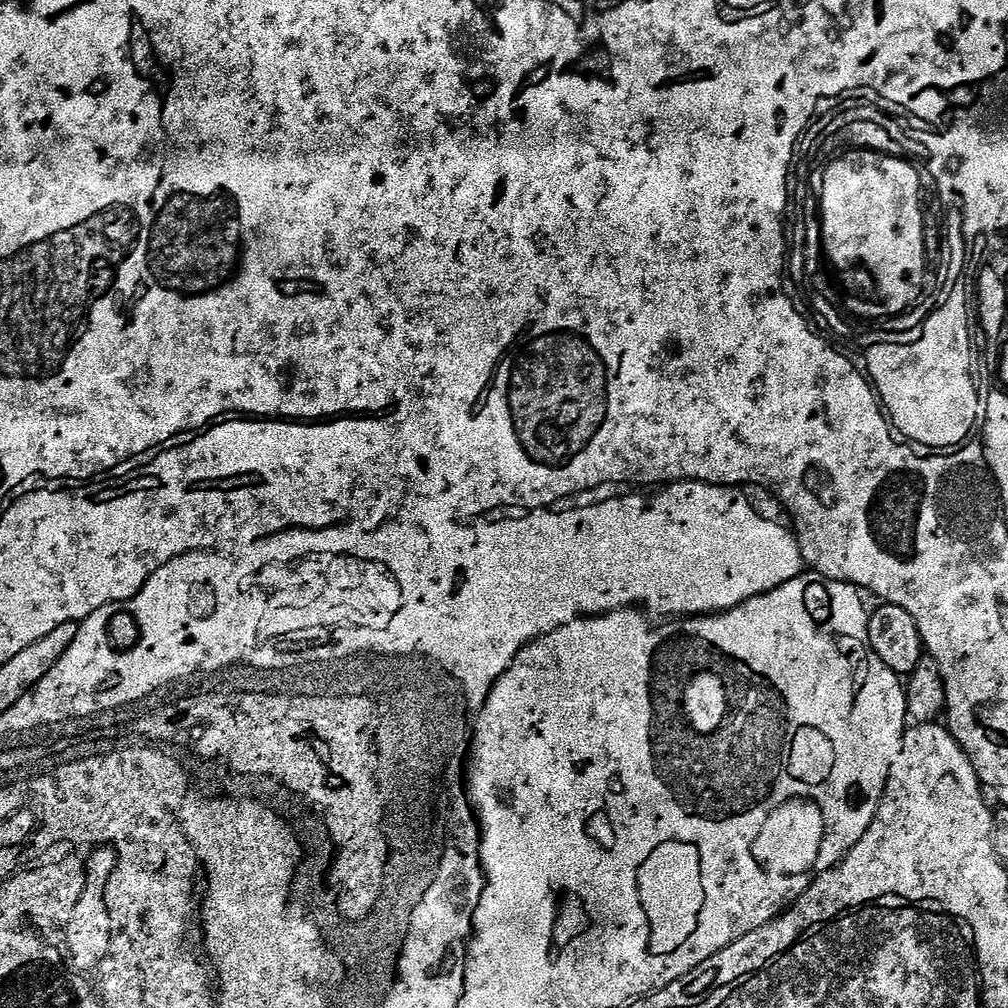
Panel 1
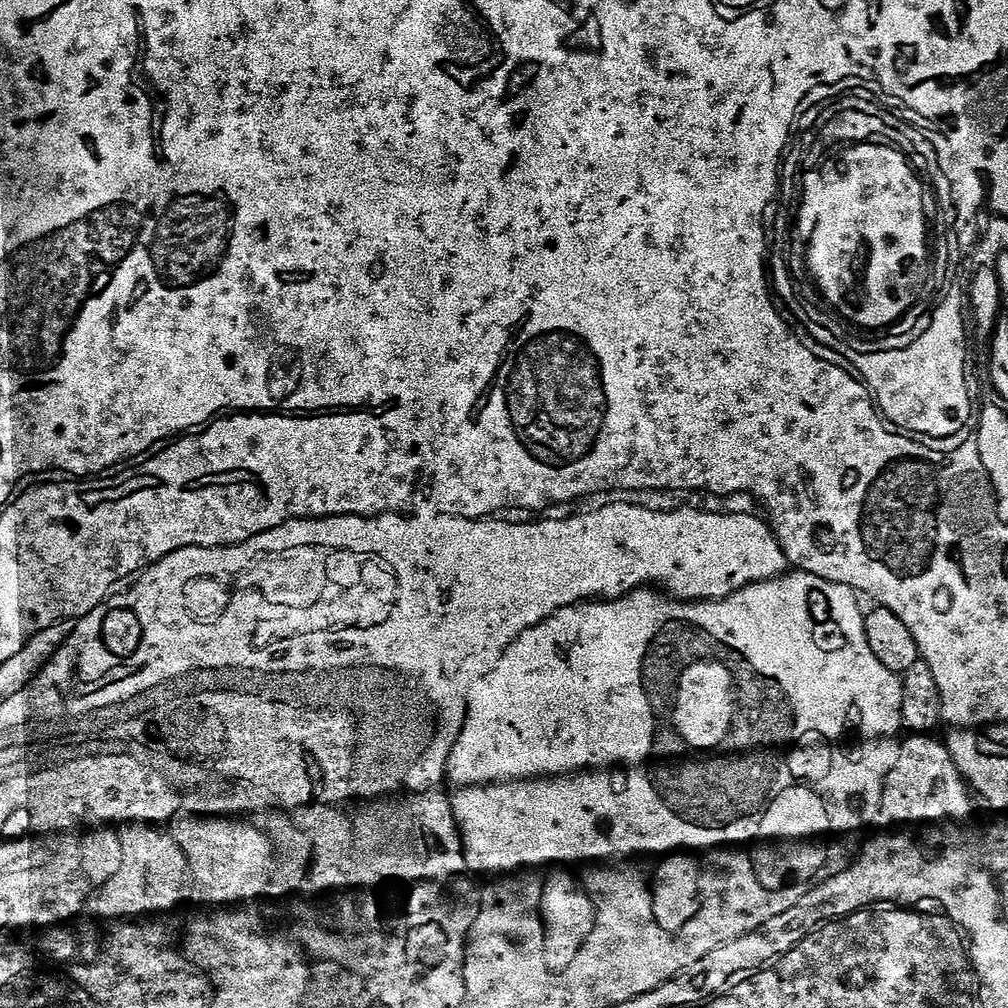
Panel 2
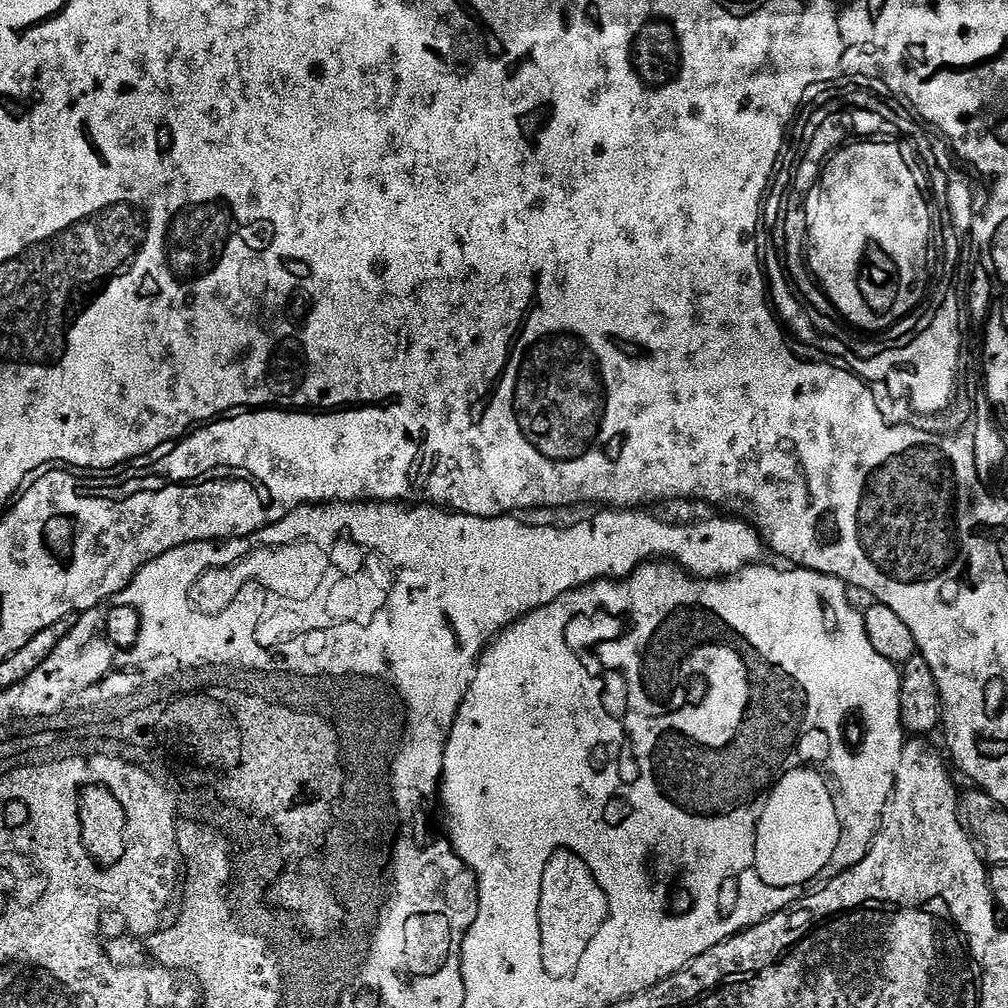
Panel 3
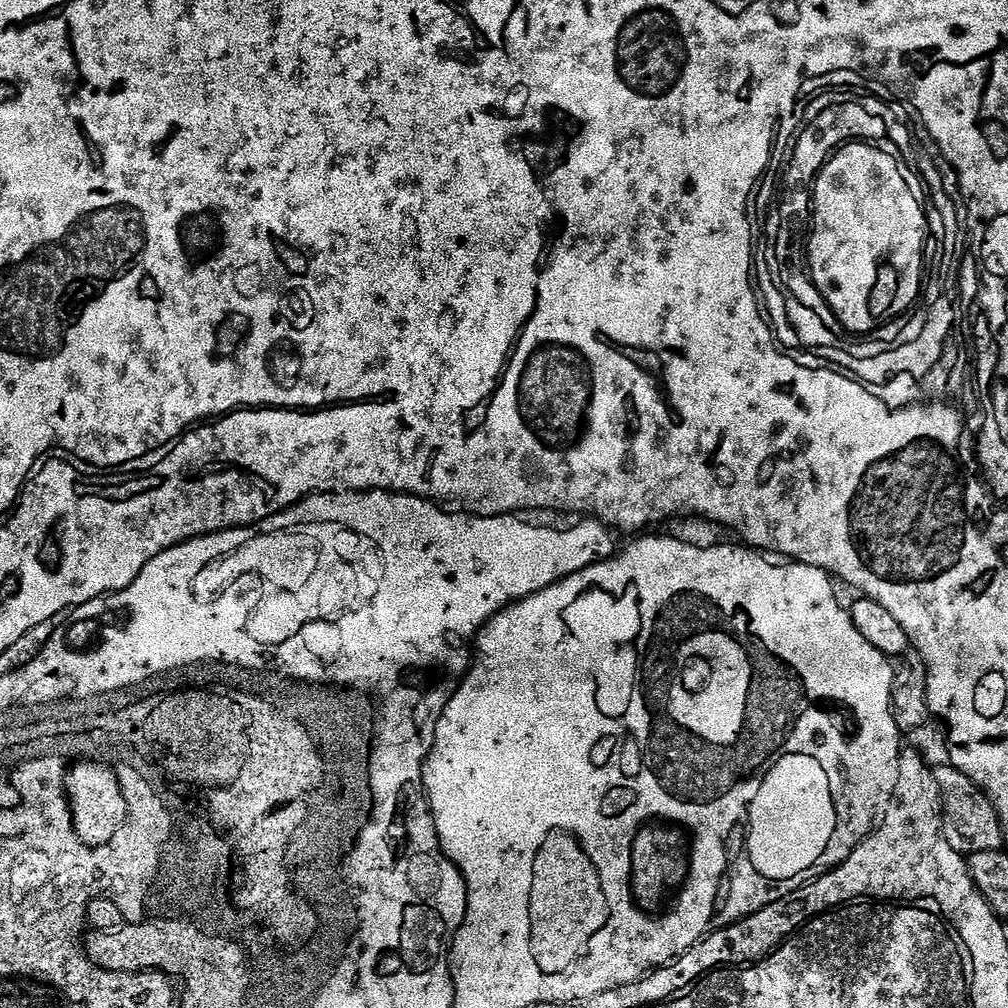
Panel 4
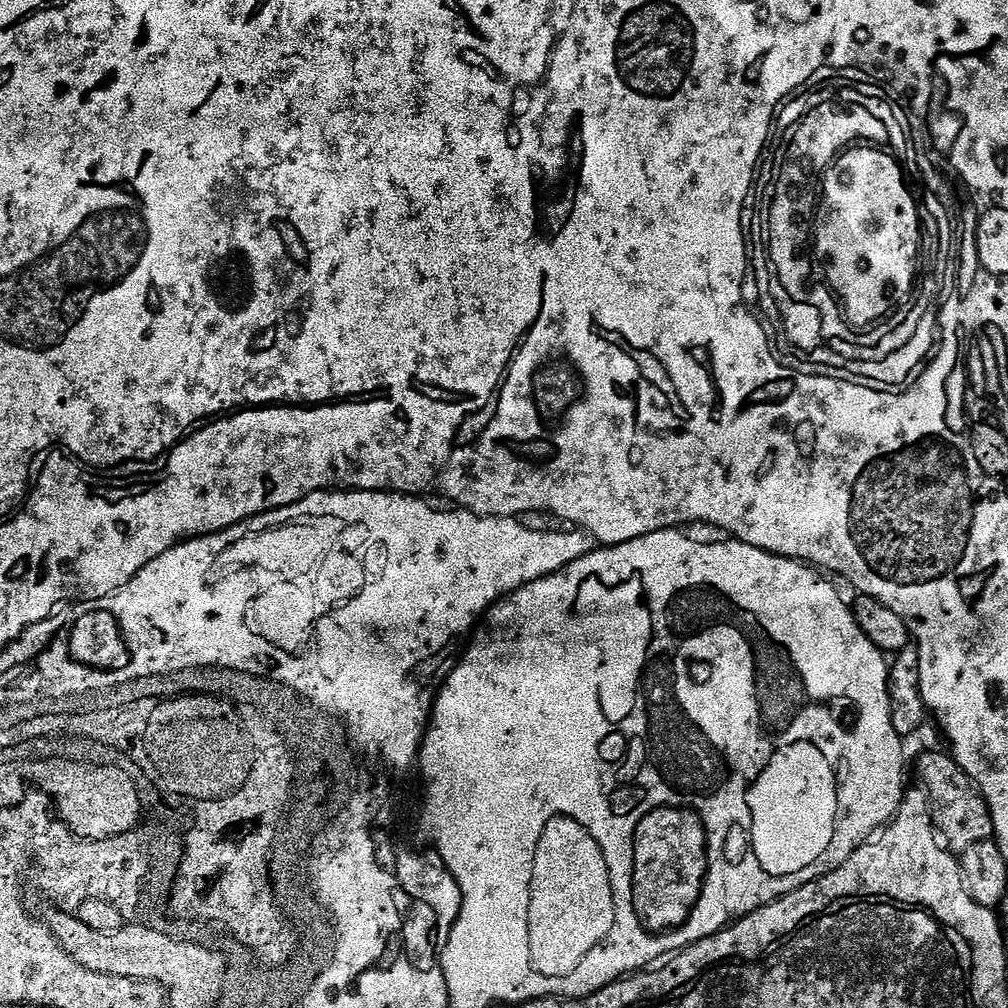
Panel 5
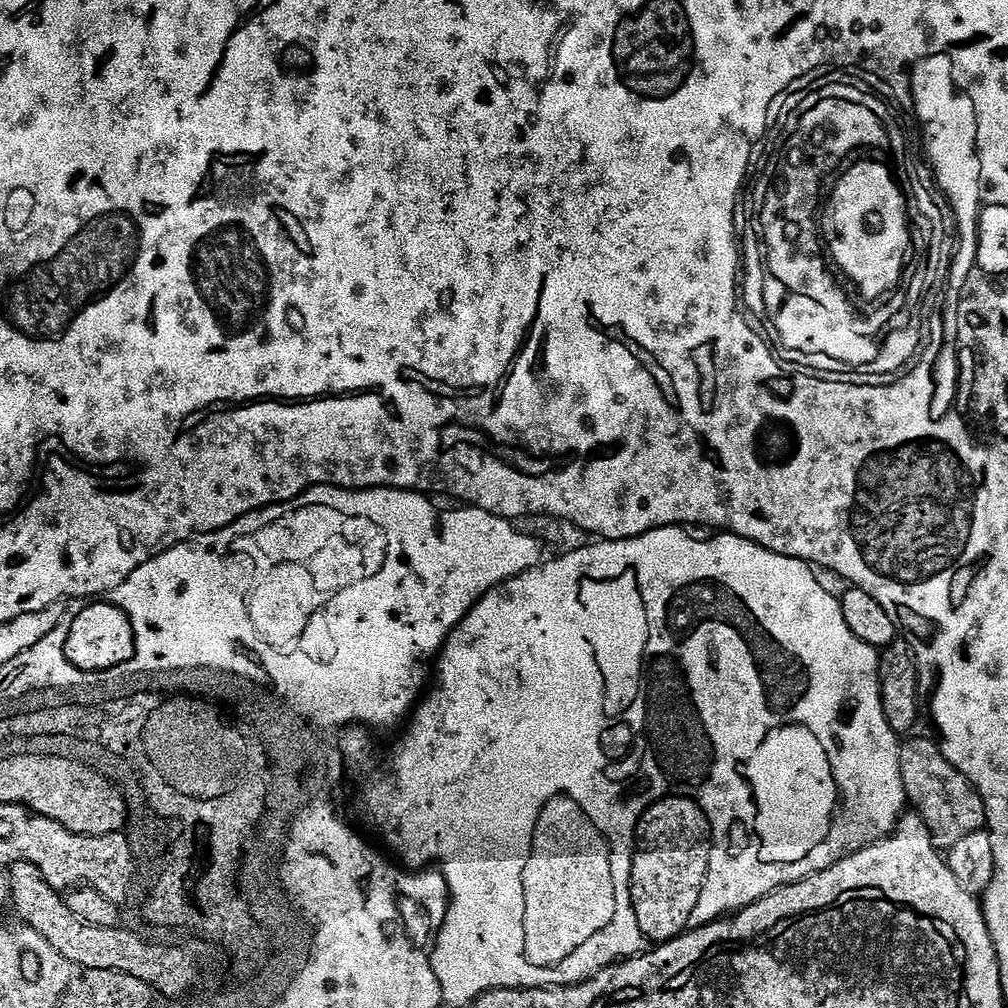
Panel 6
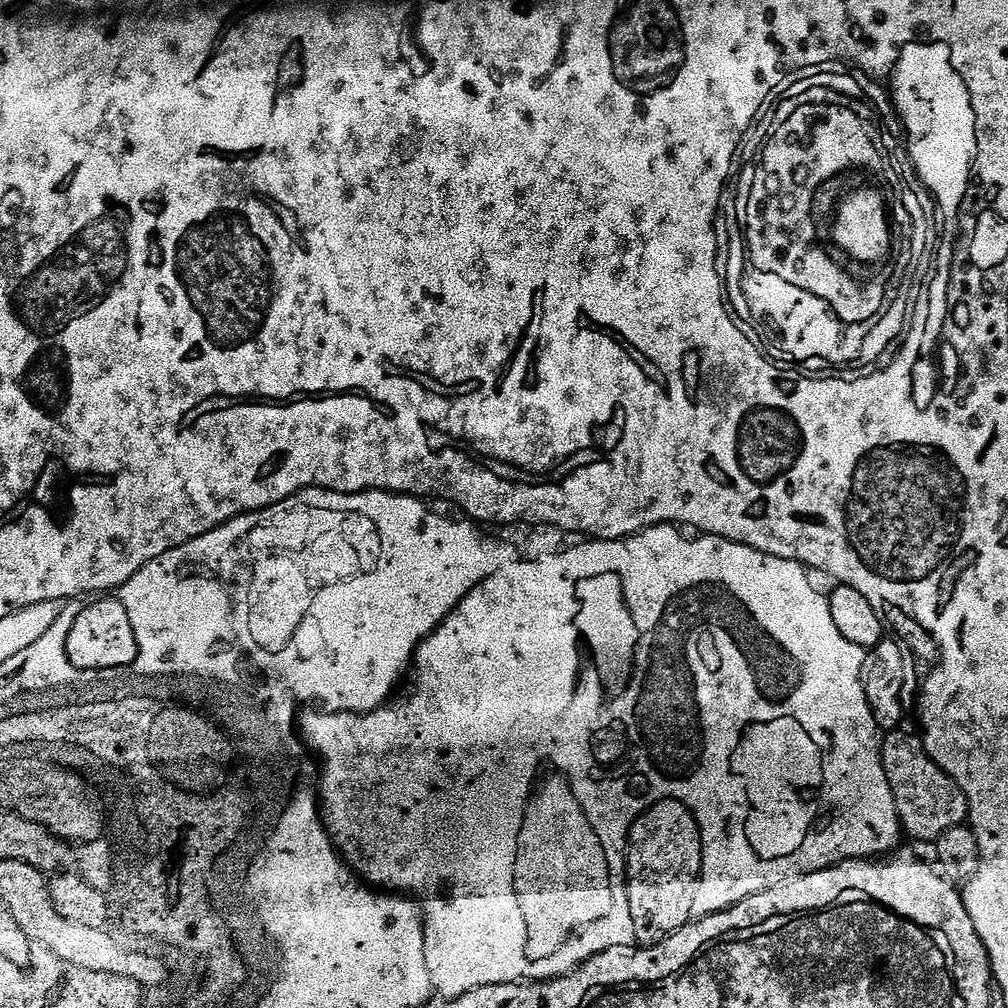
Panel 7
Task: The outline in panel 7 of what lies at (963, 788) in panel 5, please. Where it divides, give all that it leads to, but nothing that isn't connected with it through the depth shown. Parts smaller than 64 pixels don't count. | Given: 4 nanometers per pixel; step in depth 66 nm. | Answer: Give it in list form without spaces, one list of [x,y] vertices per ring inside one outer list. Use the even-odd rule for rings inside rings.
[[[900,736],[892,744],[890,779],[896,795],[896,813],[905,833],[920,840],[935,842],[950,830],[961,827],[969,819],[970,803],[967,794],[951,774],[938,766],[924,749],[923,739],[916,736]]]

